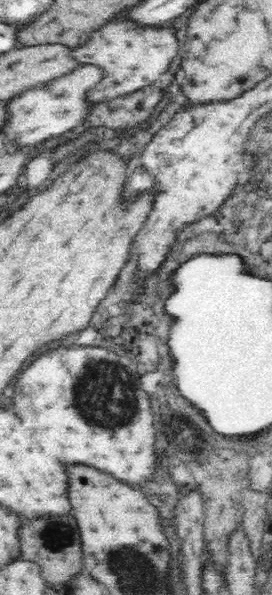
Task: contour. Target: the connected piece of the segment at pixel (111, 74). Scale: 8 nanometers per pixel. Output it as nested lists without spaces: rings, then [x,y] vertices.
[[[118,18],[116,24],[110,22],[98,32],[92,34],[92,40],[80,48],[72,50],[72,56],[80,62],[97,64],[106,69],[100,84],[92,88],[88,99],[91,102],[100,102],[114,97],[134,92],[139,88],[148,86],[159,80],[164,70],[169,70],[170,60],[176,56],[178,50],[178,38],[172,24],[164,26],[138,23],[132,18]]]

